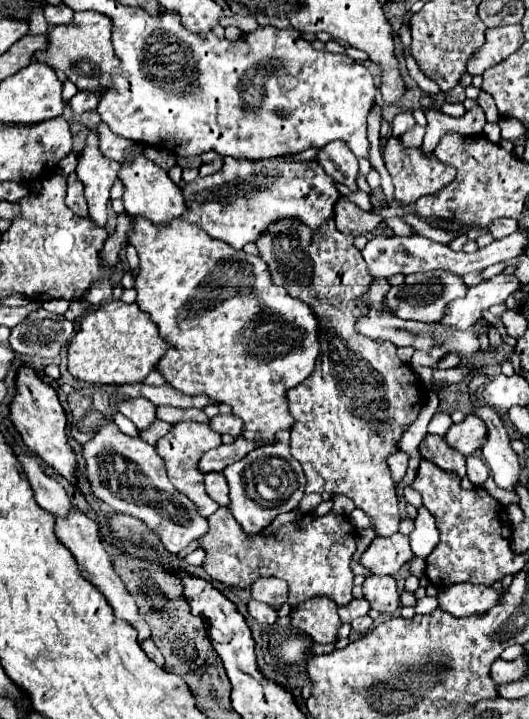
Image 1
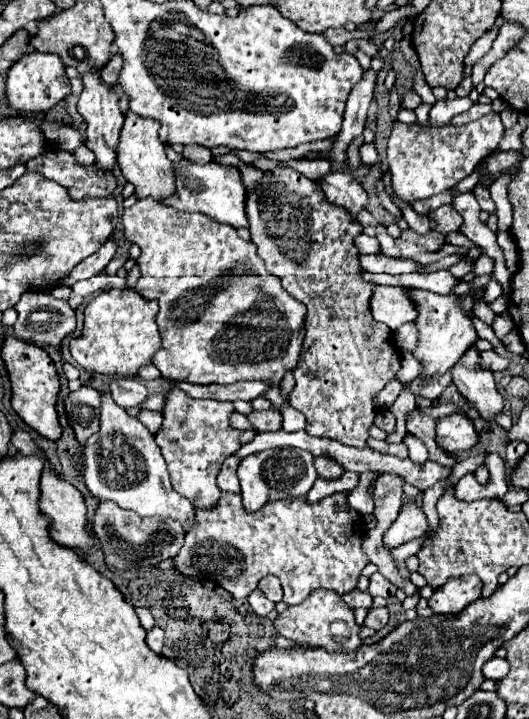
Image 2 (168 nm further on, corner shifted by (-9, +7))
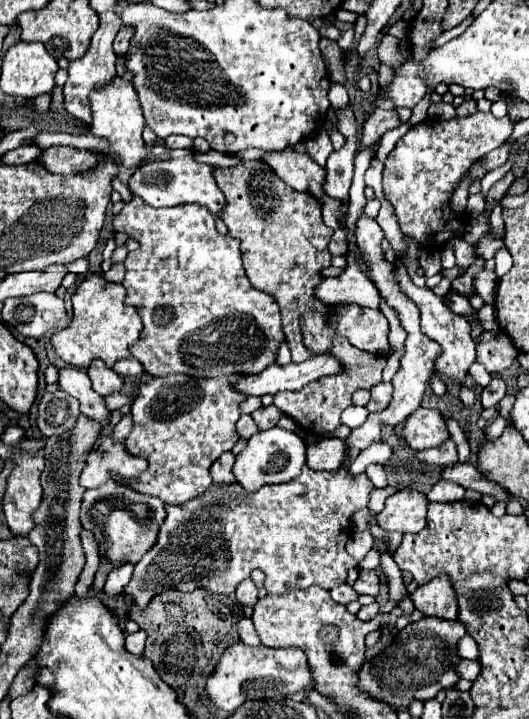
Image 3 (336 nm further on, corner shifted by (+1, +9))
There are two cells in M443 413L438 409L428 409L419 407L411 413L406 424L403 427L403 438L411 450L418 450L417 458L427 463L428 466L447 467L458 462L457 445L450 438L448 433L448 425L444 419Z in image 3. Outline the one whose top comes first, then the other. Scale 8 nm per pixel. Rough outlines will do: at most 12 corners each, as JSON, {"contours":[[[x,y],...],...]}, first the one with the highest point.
{"contours":[[[419,407],[403,427],[411,450],[451,440],[443,413]],[[453,440],[423,449],[417,458],[428,466],[447,467],[458,462]]]}

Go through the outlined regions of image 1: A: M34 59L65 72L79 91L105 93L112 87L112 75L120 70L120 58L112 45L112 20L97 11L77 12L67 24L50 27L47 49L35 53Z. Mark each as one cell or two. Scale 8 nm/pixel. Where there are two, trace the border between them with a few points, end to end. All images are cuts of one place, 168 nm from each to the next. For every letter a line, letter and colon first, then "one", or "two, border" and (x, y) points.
A: one

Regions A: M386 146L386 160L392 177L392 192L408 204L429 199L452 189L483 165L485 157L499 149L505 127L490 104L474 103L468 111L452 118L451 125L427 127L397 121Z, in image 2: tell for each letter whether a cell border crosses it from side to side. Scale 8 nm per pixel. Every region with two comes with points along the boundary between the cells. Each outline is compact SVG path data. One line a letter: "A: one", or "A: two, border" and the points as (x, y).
A: two, border (491, 111), (465, 124), (451, 124)

